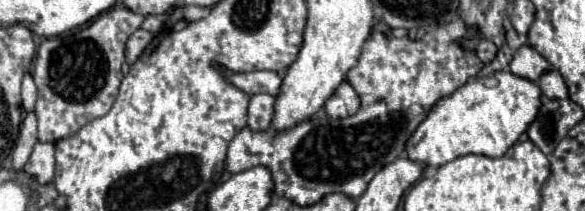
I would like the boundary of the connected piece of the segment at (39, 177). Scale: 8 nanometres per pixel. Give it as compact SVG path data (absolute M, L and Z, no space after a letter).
M37 142L33 148L33 154L25 166L25 172L33 176L39 184L49 184L53 182L53 170L55 170L55 154L53 154L53 144L43 144Z

